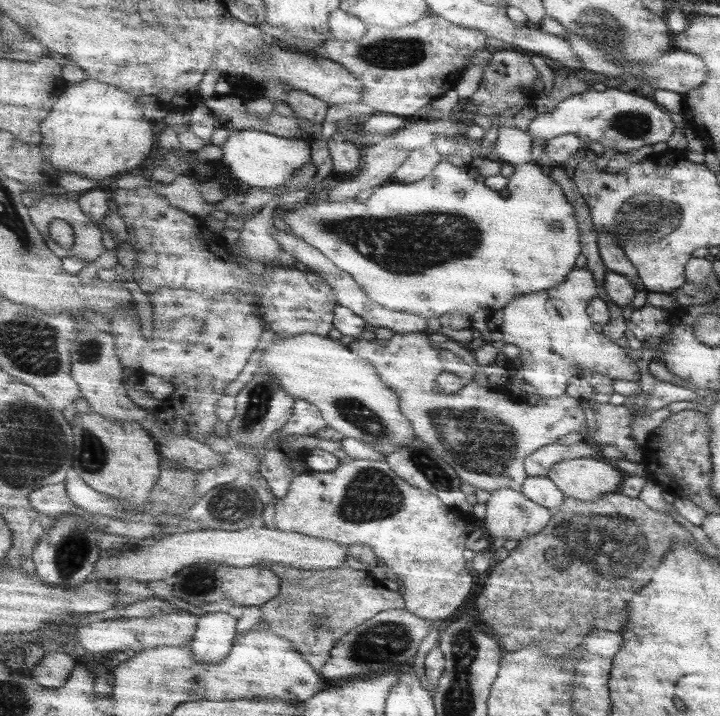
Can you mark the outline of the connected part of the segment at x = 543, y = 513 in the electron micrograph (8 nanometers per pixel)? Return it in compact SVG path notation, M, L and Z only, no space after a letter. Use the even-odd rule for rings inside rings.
M495 490L487 502L487 516L483 520L489 540L525 540L541 534L553 520L555 512L533 502L523 492Z

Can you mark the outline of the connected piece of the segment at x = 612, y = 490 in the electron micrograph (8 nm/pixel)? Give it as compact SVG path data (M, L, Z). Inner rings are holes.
M571 458L559 462L549 478L567 498L597 500L605 494L619 494L627 474L603 458Z

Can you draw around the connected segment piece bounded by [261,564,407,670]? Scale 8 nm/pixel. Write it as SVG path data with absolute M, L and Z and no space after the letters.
M275 564L273 572L283 580L281 594L263 606L261 626L293 642L315 670L323 670L333 654L333 646L345 634L357 630L363 622L377 618L381 612L407 608L405 596L387 588L385 582L371 574L371 570L355 570L347 564L331 570L297 570Z

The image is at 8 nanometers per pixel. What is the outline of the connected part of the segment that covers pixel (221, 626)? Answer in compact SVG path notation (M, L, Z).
M231 612L201 614L195 640L191 642L197 658L203 662L221 662L229 658L235 648L235 638L239 636L237 620L239 618Z

